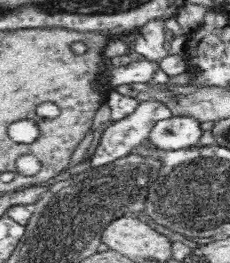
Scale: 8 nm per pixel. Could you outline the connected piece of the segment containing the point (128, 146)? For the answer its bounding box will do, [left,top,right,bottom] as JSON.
[91,100,172,167]

